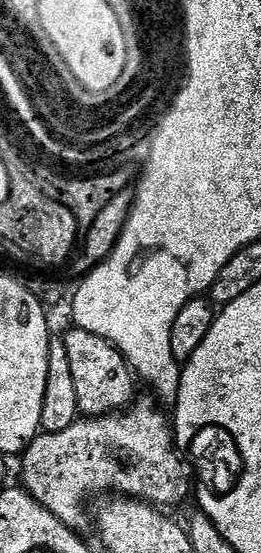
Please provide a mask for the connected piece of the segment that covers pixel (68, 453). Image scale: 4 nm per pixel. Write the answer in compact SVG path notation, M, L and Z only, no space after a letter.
M132 405L122 412L101 414L98 416L83 416L65 432L40 433L31 439L29 445L22 451L23 482L22 485L35 497L47 510L53 511L57 517L72 530L82 531L87 518L83 515L83 505L87 498L94 494L107 494L112 490L112 495L150 500L160 508L171 508L178 502L187 498L187 493L192 493L193 478L183 467L179 459L180 451L177 449L172 423L155 406Z

